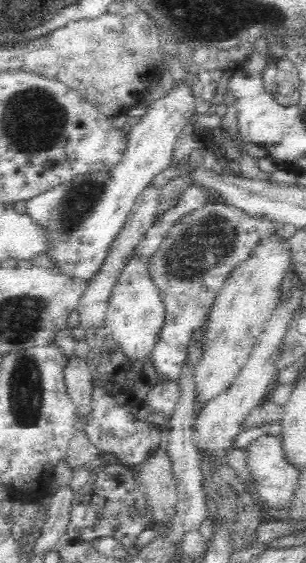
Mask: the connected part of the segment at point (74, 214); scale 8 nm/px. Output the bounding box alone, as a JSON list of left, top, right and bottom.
[26,74,196,282]

